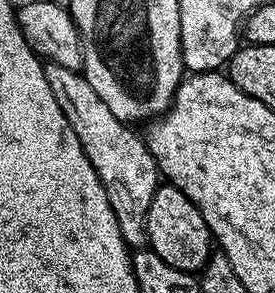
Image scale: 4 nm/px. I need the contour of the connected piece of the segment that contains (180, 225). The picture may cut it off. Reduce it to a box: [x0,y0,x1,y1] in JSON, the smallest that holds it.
[148,185,214,273]

